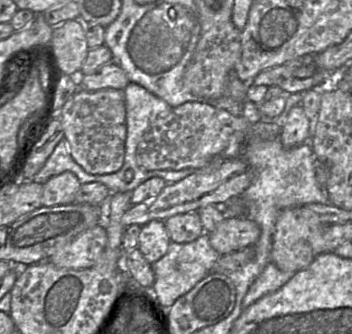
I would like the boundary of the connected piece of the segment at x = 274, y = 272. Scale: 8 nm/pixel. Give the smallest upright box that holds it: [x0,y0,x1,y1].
[242,262,294,309]

